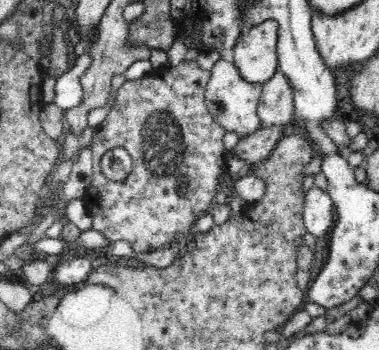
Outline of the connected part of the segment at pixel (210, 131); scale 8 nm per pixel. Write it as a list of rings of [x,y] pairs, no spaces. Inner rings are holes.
[[[196,58],[195,60],[183,59],[179,64],[175,64],[175,66],[159,64],[159,66],[154,67],[150,73],[141,78],[132,81],[124,81],[124,84],[118,90],[116,101],[112,109],[109,111],[106,119],[94,129],[94,136],[92,138],[94,173],[92,174],[90,185],[85,192],[85,196],[83,197],[88,215],[93,221],[92,229],[103,233],[103,235],[107,236],[111,241],[125,240],[136,253],[157,251],[158,249],[162,249],[162,246],[165,246],[165,244],[173,243],[175,240],[184,244],[193,238],[195,224],[198,219],[205,214],[210,204],[213,204],[214,197],[218,197],[219,192],[216,190],[215,182],[217,182],[217,179],[215,179],[215,176],[217,176],[219,168],[223,167],[224,156],[227,152],[227,150],[223,149],[223,138],[226,133],[225,129],[214,122],[206,105],[206,90],[211,78],[212,71],[203,70],[203,68],[199,66],[199,61]],[[119,146],[128,149],[128,152],[132,155],[133,168],[130,175],[123,182],[112,182],[107,179],[99,169],[100,156],[108,149]]]

